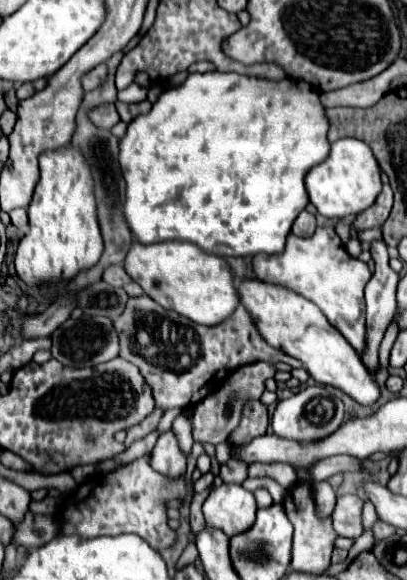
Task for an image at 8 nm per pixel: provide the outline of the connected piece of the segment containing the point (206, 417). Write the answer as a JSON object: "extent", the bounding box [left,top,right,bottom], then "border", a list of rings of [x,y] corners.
{"extent":[191,363,275,445],"border":[[[249,363],[249,365],[241,365],[239,369],[235,369],[227,381],[221,385],[219,391],[209,393],[199,405],[195,405],[193,409],[193,417],[191,417],[191,425],[193,425],[193,441],[195,443],[211,443],[217,445],[221,441],[225,441],[239,425],[241,417],[243,417],[243,407],[249,401],[259,401],[261,393],[265,391],[265,381],[269,377],[275,375],[275,369],[269,363]]]}

